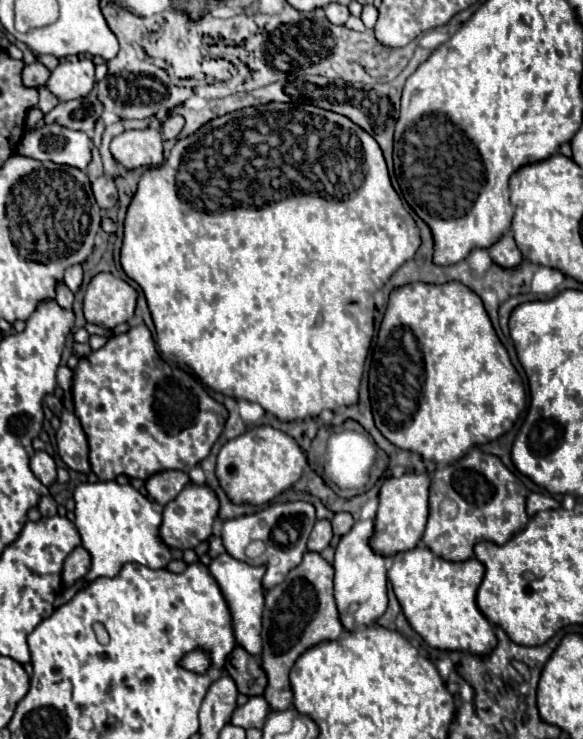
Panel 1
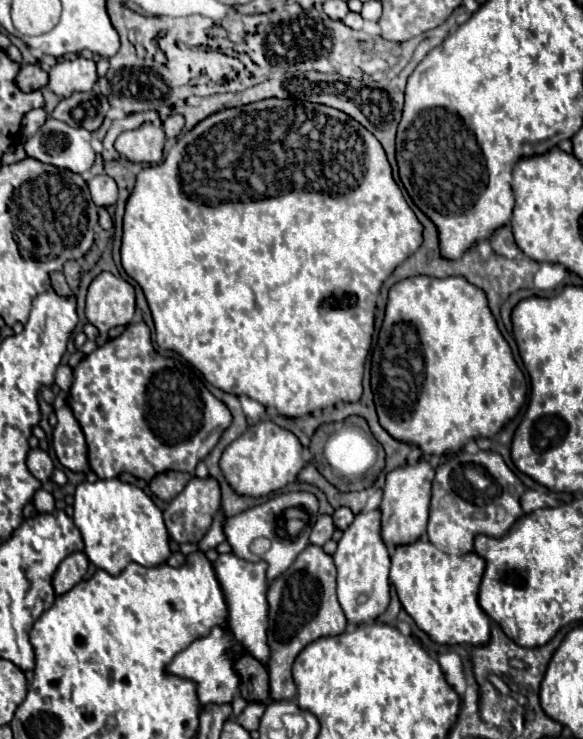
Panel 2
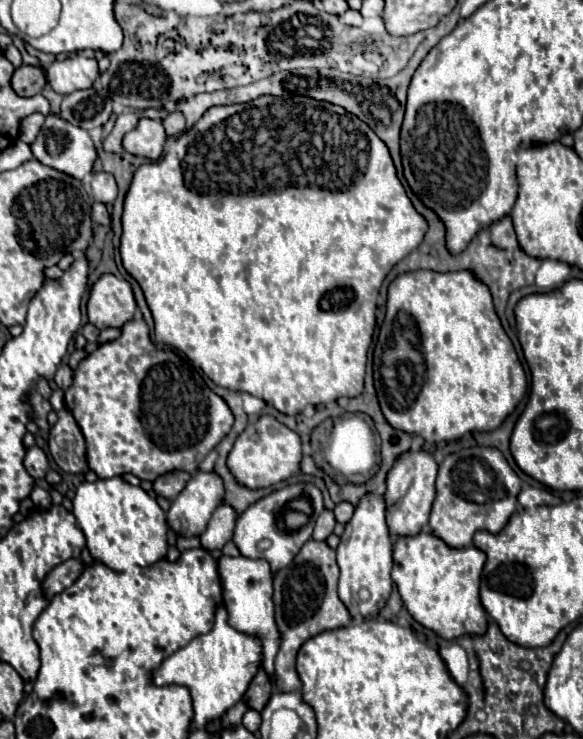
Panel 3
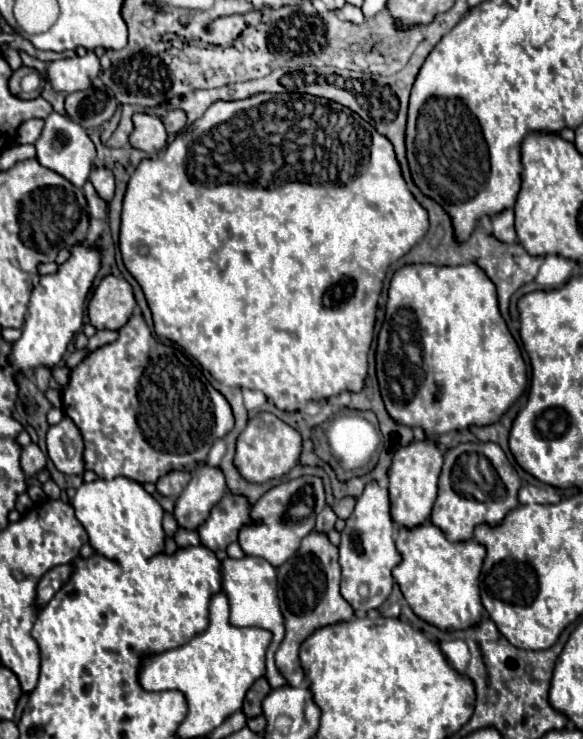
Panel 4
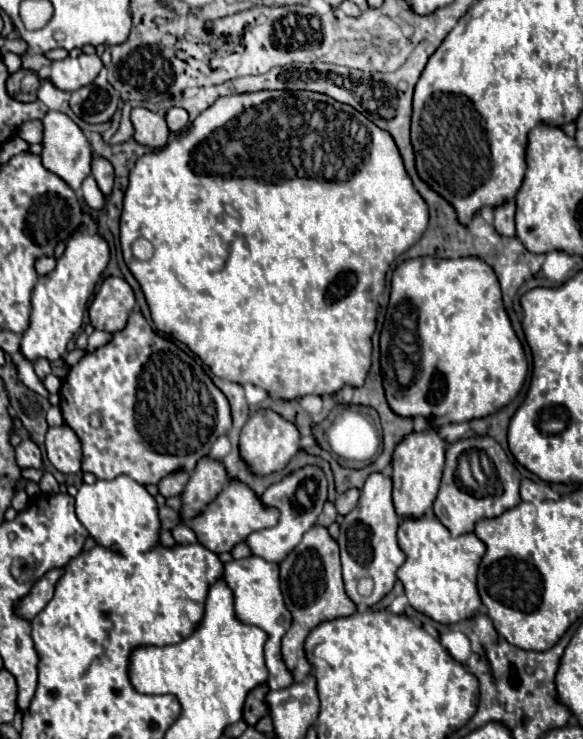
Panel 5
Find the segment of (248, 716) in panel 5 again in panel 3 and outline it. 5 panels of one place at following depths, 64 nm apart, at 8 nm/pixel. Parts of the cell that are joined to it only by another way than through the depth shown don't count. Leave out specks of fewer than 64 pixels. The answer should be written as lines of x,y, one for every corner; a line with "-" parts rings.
260,670
260,672
254,676
254,680
250,682
250,686
248,686
246,694
244,694
246,706
252,708
252,710
256,710
256,712
262,712
262,708
264,708
264,704
268,702
272,690
274,690
274,684
270,682
268,674
266,674
264,670

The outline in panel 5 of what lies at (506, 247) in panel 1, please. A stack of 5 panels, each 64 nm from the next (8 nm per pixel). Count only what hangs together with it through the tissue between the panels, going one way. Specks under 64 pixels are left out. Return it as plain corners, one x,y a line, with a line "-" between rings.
508,200
500,206
496,206
494,210
494,228
498,234
504,236
514,236
514,212
516,212
516,204
514,200

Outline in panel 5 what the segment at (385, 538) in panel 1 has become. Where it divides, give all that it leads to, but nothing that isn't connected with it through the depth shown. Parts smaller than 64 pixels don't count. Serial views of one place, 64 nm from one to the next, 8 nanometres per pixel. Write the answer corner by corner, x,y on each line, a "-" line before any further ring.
428,424
428,428
424,428
424,432
410,432
396,446
394,456
392,456
392,464
394,464
392,498
394,498
394,508
400,516
420,518
432,508
432,502
438,494
442,470
444,470
446,446
448,446
446,440
438,434
438,430
432,424

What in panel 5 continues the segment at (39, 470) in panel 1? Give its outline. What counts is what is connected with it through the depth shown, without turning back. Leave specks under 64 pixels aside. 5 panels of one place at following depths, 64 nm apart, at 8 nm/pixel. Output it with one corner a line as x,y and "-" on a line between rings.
24,438
16,446
16,462
20,468
42,468
40,448
30,438

